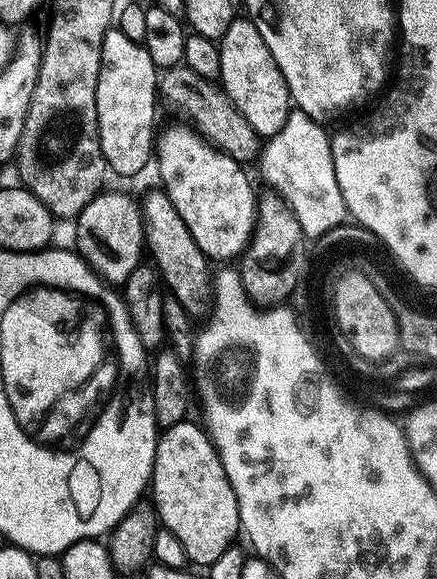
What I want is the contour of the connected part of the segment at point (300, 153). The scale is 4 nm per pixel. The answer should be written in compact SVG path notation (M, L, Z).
M292 110L289 116L291 151L260 150L257 156L259 171L270 190L286 204L295 215L304 236L318 240L335 227L344 226L348 218L347 206L337 185L334 155L331 152L332 136L328 128L306 115L304 111Z

